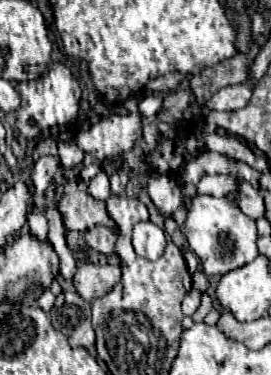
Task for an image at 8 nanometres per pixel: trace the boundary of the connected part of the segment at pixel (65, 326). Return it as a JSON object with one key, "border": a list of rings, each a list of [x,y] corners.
{"border":[[[62,290],[50,310],[52,324],[62,332],[70,346],[92,348],[94,328],[90,322],[90,304],[74,290]]]}

